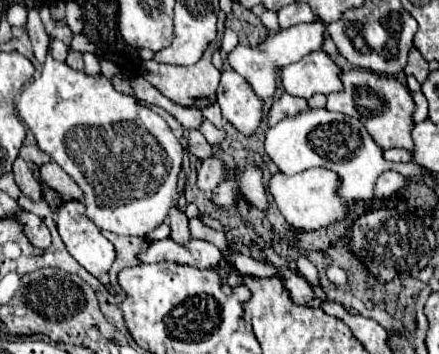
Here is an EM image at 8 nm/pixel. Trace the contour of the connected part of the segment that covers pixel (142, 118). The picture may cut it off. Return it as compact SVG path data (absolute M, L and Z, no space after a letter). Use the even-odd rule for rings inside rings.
M47 54L43 72L27 84L17 102L19 116L35 134L37 146L47 152L83 190L87 218L101 230L125 236L145 236L167 218L175 204L183 150L169 124L135 98L121 94L105 76L87 76Z

